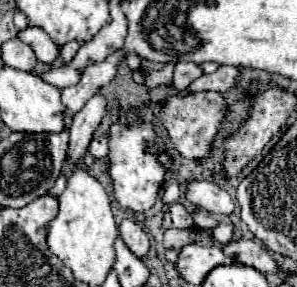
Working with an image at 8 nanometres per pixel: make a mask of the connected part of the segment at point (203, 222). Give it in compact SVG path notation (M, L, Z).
M198 210L198 212L194 212L194 226L198 228L198 230L206 230L208 232L208 228L214 228L218 222L212 218L212 216L208 216L208 212L204 212L204 210Z

